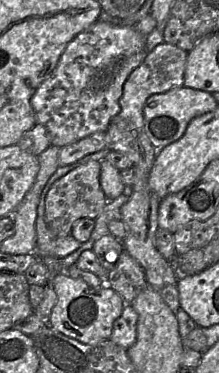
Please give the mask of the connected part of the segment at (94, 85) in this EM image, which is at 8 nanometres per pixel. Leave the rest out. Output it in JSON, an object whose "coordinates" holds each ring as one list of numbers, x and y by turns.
{"coordinates":[[97,20,88,29,77,34,66,46,55,68,31,97,36,124,46,127,51,145,62,148,93,133,106,131,111,119,120,112,119,99,124,83,143,62,147,53,146,36,134,26,112,25]]}

